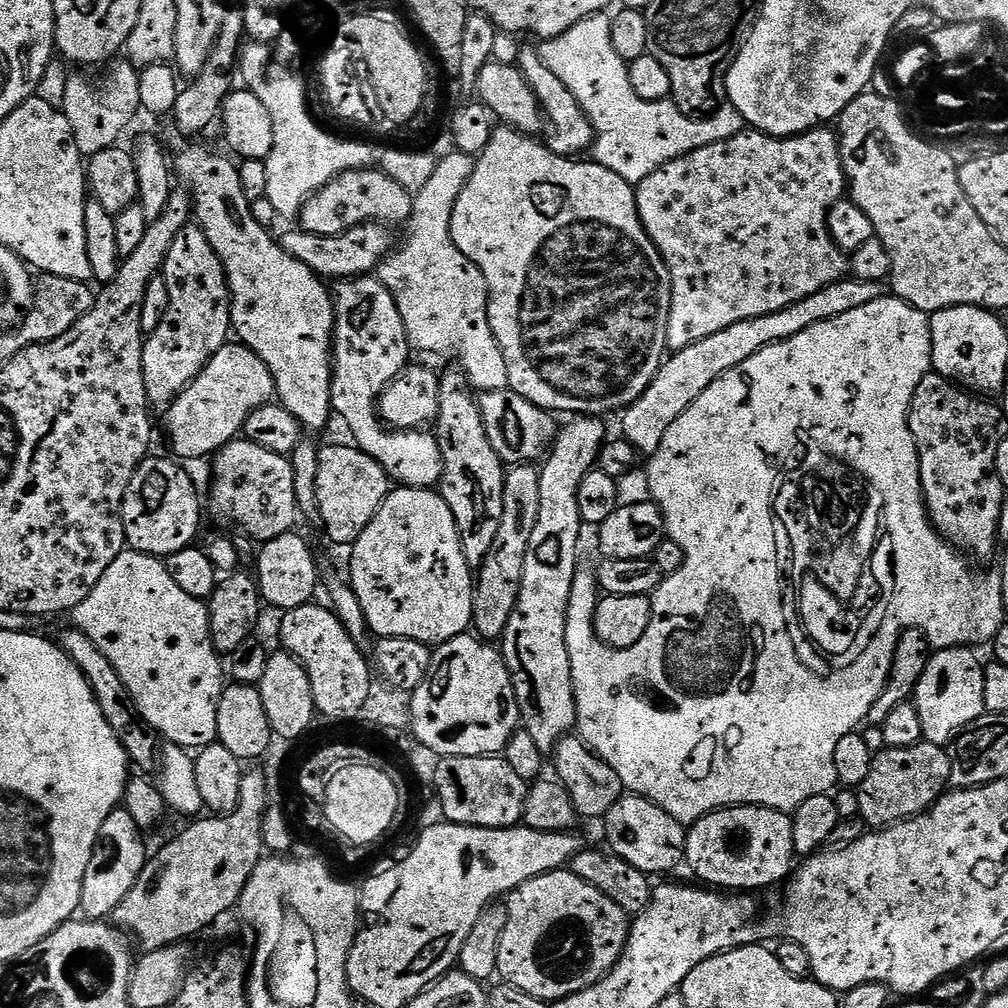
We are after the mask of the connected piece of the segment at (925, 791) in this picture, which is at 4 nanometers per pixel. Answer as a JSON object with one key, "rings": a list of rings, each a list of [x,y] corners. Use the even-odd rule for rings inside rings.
{"rings":[[[921,742],[909,748],[889,748],[875,753],[870,774],[866,774],[866,782],[862,782],[858,789],[858,806],[860,819],[869,829],[879,830],[890,824],[897,824],[899,820],[908,820],[911,816],[919,816],[928,811],[941,796],[944,795],[952,779],[952,757],[941,745]]]}

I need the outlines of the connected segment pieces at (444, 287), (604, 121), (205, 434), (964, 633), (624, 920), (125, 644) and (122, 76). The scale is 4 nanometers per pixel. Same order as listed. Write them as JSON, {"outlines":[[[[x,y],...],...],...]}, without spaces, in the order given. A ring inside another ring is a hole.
{"outlines":[[[[440,156],[436,162],[434,174],[430,182],[422,186],[422,190],[415,193],[414,211],[410,221],[412,233],[408,241],[391,254],[385,255],[379,261],[378,279],[390,290],[398,310],[402,314],[402,322],[406,326],[408,343],[413,349],[421,348],[424,352],[456,352],[459,367],[468,378],[468,383],[477,393],[503,392],[508,388],[508,375],[506,374],[506,358],[502,358],[502,350],[490,330],[488,321],[488,283],[482,270],[466,254],[454,246],[450,234],[452,211],[470,178],[476,169],[477,157]]],[[[591,16],[558,34],[553,40],[545,40],[538,51],[542,62],[550,66],[555,76],[574,94],[578,106],[590,118],[596,138],[592,141],[590,156],[595,163],[606,166],[618,174],[627,184],[642,183],[654,170],[666,166],[666,162],[690,154],[702,146],[728,140],[745,129],[738,110],[721,106],[717,112],[703,118],[684,116],[671,99],[643,100],[634,94],[630,86],[628,64],[618,58],[614,42],[610,38],[612,16]]],[[[242,343],[225,344],[163,413],[175,455],[184,461],[219,453],[241,435],[249,414],[264,404],[273,403],[275,396],[276,383],[266,362]]],[[[886,294],[882,298],[878,298],[874,302],[869,302],[866,306],[858,306],[858,310],[849,310],[846,314],[838,314],[838,318],[830,318],[826,322],[818,322],[818,326],[810,326],[810,330],[802,330],[802,334],[794,334],[794,338],[789,340],[783,340],[777,344],[771,344],[766,346],[762,350],[758,350],[758,354],[754,354],[754,358],[746,358],[746,362],[742,362],[742,366],[734,366],[734,370],[730,370],[726,374],[722,374],[722,378],[718,378],[711,386],[709,386],[704,393],[697,398],[693,404],[690,405],[680,415],[679,418],[670,426],[670,430],[666,430],[666,438],[662,438],[662,446],[658,446],[658,450],[647,461],[648,464],[648,492],[651,499],[660,508],[661,514],[664,516],[664,531],[670,537],[671,540],[676,542],[681,550],[684,552],[684,561],[681,564],[681,568],[678,569],[672,575],[665,575],[661,579],[660,584],[657,586],[656,591],[651,593],[650,599],[652,601],[652,621],[650,626],[646,626],[646,634],[642,634],[642,638],[634,646],[629,648],[610,648],[607,644],[601,642],[597,638],[596,632],[592,629],[591,619],[584,618],[577,622],[570,622],[566,626],[566,650],[570,654],[570,670],[572,671],[572,689],[574,690],[574,698],[576,699],[576,728],[578,729],[579,739],[583,740],[601,760],[606,761],[610,766],[610,770],[614,770],[614,774],[618,774],[618,778],[624,783],[625,789],[629,793],[637,796],[647,796],[649,800],[654,800],[659,808],[666,810],[666,814],[670,814],[676,819],[676,821],[685,826],[691,826],[696,823],[697,820],[702,819],[704,816],[710,815],[711,812],[716,812],[720,808],[734,808],[737,806],[755,806],[758,808],[772,808],[776,812],[787,812],[789,814],[795,812],[798,806],[802,806],[802,802],[806,802],[806,798],[814,798],[815,796],[827,796],[837,787],[838,781],[836,778],[836,771],[834,770],[834,750],[838,747],[838,742],[842,742],[842,738],[846,734],[857,731],[867,721],[868,712],[874,706],[874,702],[879,700],[880,695],[884,692],[884,688],[888,685],[888,672],[892,669],[894,650],[897,649],[898,638],[906,629],[918,629],[924,633],[925,638],[928,640],[929,645],[933,649],[939,650],[942,648],[967,648],[969,646],[977,646],[976,644],[984,644],[987,642],[995,641],[996,635],[1000,627],[1006,622],[1006,616],[1004,616],[1004,608],[1006,608],[1006,601],[1002,598],[1002,578],[999,571],[992,570],[992,572],[980,572],[975,576],[974,573],[968,569],[969,561],[965,559],[963,555],[957,549],[953,548],[935,528],[932,527],[931,520],[928,519],[928,507],[924,504],[924,491],[922,490],[922,482],[920,481],[920,455],[916,449],[916,443],[912,437],[912,431],[908,425],[908,411],[912,405],[912,399],[914,398],[914,390],[918,390],[918,382],[922,382],[922,378],[926,378],[932,372],[932,335],[930,334],[930,316],[929,313],[918,310],[914,306],[910,306],[904,300],[898,300],[891,294]],[[798,426],[814,426],[814,434],[821,440],[821,442],[830,442],[831,444],[842,446],[846,458],[851,461],[851,467],[853,473],[859,474],[871,474],[874,478],[879,479],[879,489],[883,489],[883,493],[886,494],[886,524],[891,525],[892,539],[896,545],[896,560],[897,560],[897,576],[899,577],[899,585],[896,595],[887,608],[886,619],[884,623],[877,627],[876,633],[878,636],[873,635],[870,639],[865,641],[863,645],[864,656],[866,660],[862,661],[858,668],[842,668],[844,664],[852,663],[854,660],[854,652],[834,652],[834,666],[835,670],[829,671],[832,680],[816,680],[808,677],[808,671],[800,672],[800,667],[797,664],[792,664],[790,650],[788,648],[788,639],[784,632],[784,623],[780,618],[780,607],[778,600],[778,589],[776,589],[776,548],[772,548],[772,519],[769,518],[766,511],[766,489],[761,484],[758,486],[749,486],[748,482],[755,482],[758,480],[756,472],[762,470],[762,474],[770,474],[770,472],[764,472],[764,470],[774,470],[774,462],[784,462],[786,460],[792,460],[788,458],[790,454],[780,452],[783,446],[783,440],[785,437],[800,438],[799,432],[795,430]],[[616,671],[620,671],[628,681],[625,682],[624,688],[620,688],[620,680],[616,677]],[[635,676],[656,676],[656,684],[652,680],[632,680]],[[656,688],[656,700],[651,700],[648,695],[651,694]]],[[[571,870],[543,872],[507,897],[508,921],[498,946],[499,979],[545,1002],[594,986],[622,958],[630,916]]],[[[125,550],[110,562],[92,593],[75,608],[75,616],[75,627],[86,633],[90,642],[110,658],[110,666],[118,670],[118,678],[122,678],[126,690],[130,690],[131,703],[167,743],[189,750],[217,743],[218,702],[226,687],[226,673],[221,653],[212,644],[208,606],[204,600],[186,594],[186,590],[170,578],[167,563],[161,557]]],[[[126,60],[119,61],[102,84],[94,84],[82,76],[70,77],[64,86],[60,108],[70,128],[81,156],[87,158],[102,150],[115,147],[127,124],[141,108],[139,97],[139,71]]]]}

